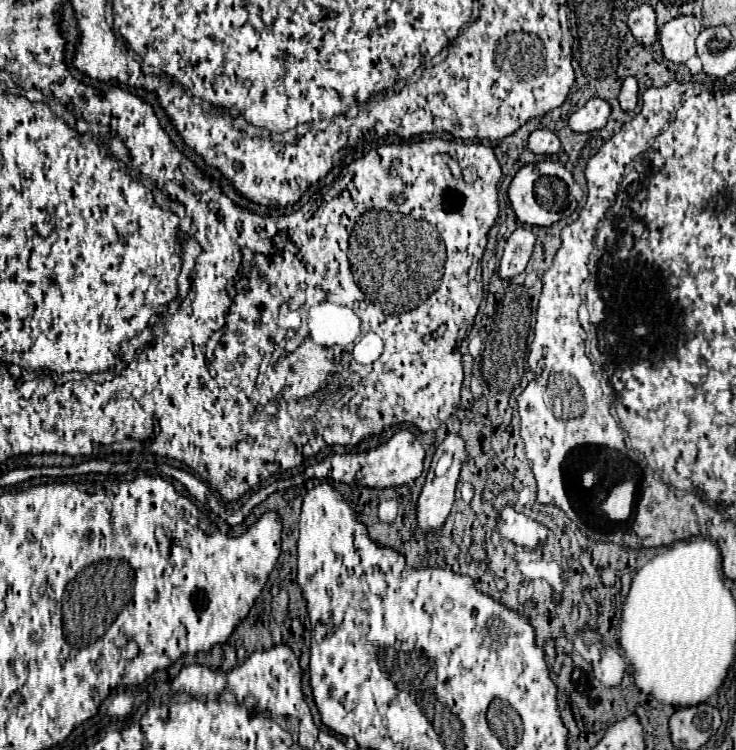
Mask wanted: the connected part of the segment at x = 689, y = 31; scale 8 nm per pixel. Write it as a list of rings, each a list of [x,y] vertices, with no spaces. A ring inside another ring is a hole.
[[[679,16],[669,20],[659,32],[659,42],[665,58],[673,64],[683,64],[695,56],[695,40],[699,32],[701,22],[695,16]]]

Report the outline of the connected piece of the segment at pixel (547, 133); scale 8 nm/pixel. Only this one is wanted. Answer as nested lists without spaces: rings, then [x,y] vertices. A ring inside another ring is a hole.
[[[535,130],[529,136],[529,150],[535,154],[551,156],[561,150],[561,142],[559,142],[557,134],[553,134],[551,130]]]

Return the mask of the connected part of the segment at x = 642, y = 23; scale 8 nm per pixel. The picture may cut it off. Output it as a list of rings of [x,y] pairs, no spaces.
[[[641,4],[641,6],[635,6],[629,14],[629,28],[635,36],[637,42],[641,44],[653,44],[655,38],[657,38],[657,26],[655,26],[655,10],[653,6],[649,4]]]

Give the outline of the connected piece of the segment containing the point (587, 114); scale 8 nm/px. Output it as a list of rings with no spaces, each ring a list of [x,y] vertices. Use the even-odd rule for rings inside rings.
[[[591,98],[583,108],[579,108],[569,118],[573,132],[593,132],[601,130],[611,116],[611,106],[601,98]]]

